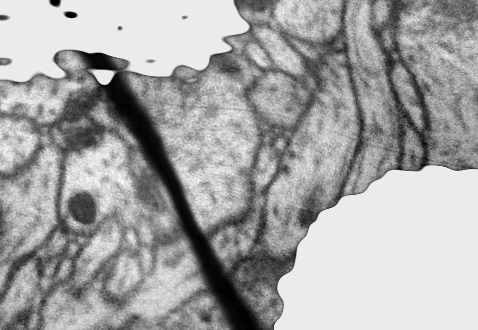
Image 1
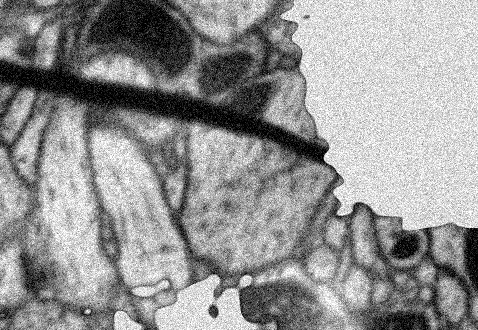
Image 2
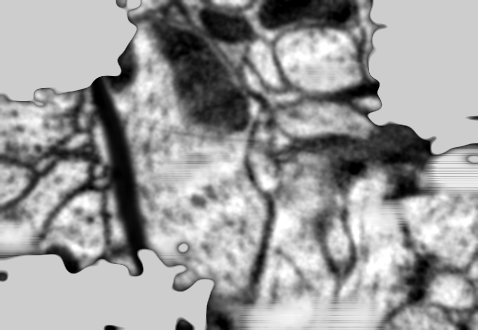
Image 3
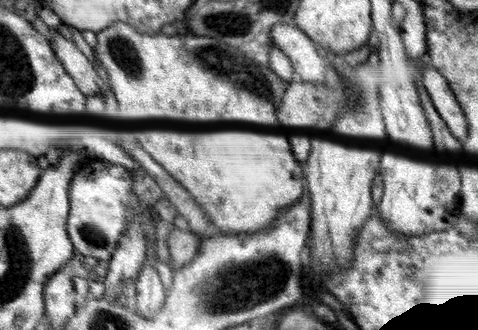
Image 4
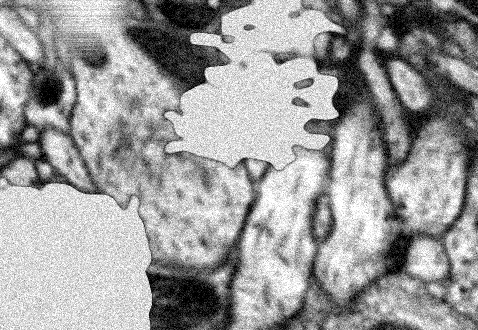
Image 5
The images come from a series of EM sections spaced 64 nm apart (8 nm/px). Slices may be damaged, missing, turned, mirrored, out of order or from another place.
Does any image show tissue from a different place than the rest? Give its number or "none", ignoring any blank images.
none

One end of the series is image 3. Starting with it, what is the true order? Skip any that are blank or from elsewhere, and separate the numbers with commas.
3, 5, 2, 4, 1

